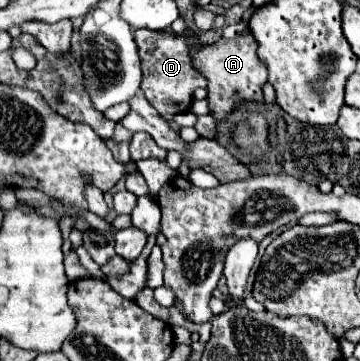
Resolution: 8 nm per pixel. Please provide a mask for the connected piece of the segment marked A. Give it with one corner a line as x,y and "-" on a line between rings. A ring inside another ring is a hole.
250,29
240,33
234,39
218,39
212,45
204,45
198,51
192,51
194,65
206,75
208,79
208,101
210,101
210,113
216,119
224,119
226,113
232,111
236,101
240,99
254,99
262,101
262,83
268,79
268,67
260,63
258,57
258,43

